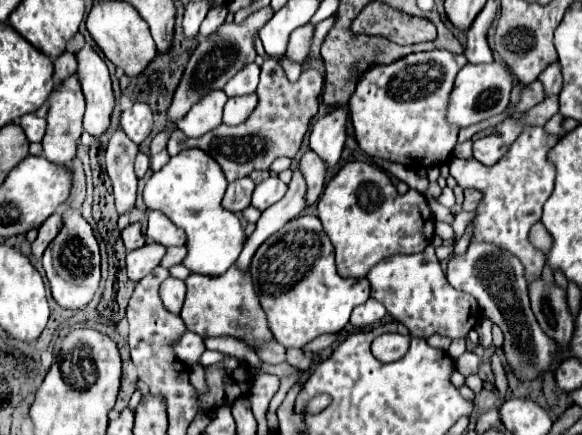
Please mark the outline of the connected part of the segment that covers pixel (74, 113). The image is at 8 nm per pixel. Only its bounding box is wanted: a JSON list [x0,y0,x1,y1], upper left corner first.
[42,74,84,166]

